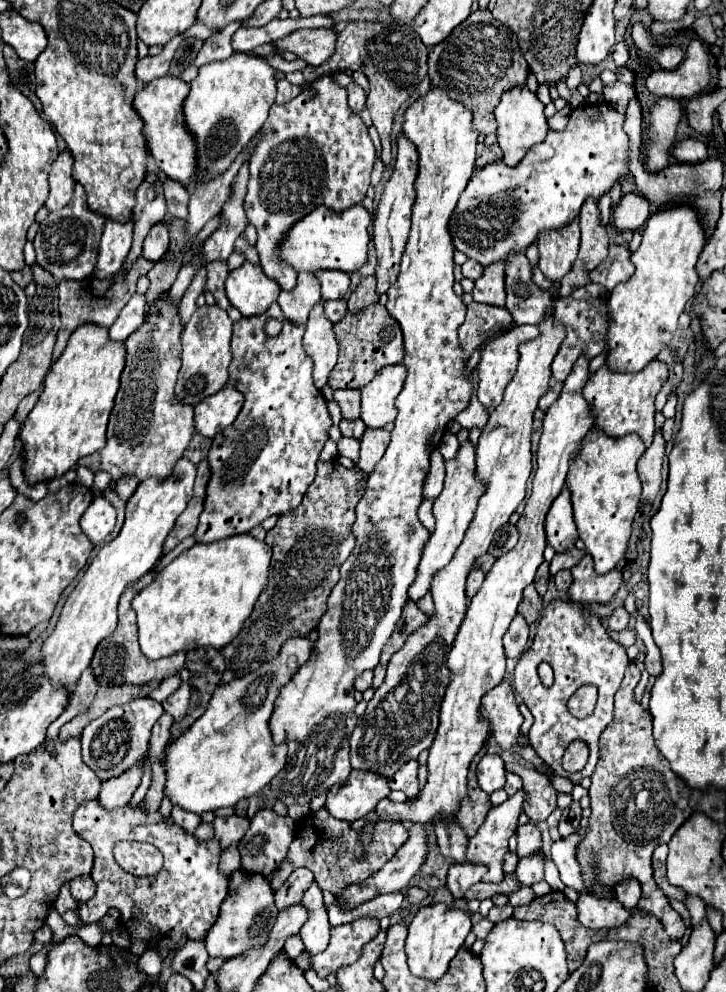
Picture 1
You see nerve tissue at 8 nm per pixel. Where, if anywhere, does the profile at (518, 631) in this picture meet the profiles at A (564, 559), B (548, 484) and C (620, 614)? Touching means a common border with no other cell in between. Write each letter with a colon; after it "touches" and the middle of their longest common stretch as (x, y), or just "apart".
A: apart
B: touches (504, 634)
C: apart

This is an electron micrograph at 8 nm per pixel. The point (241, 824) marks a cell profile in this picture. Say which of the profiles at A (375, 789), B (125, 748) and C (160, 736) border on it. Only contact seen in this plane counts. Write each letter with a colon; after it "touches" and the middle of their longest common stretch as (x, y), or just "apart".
A: apart
B: apart
C: apart

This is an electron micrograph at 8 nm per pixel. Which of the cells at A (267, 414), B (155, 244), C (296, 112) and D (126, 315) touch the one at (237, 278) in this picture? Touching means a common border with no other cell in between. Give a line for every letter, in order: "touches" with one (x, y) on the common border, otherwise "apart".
A: touches (260, 312)
B: apart
C: touches (270, 276)
D: apart

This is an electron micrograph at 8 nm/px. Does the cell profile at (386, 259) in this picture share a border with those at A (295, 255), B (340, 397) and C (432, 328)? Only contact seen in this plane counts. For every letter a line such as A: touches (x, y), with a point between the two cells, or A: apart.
A: touches (371, 229)
B: apart
C: touches (412, 206)

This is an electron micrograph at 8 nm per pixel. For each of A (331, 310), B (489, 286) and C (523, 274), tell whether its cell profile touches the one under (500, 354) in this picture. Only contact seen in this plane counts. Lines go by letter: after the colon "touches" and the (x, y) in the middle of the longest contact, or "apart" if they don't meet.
A: apart
B: apart
C: touches (526, 324)

